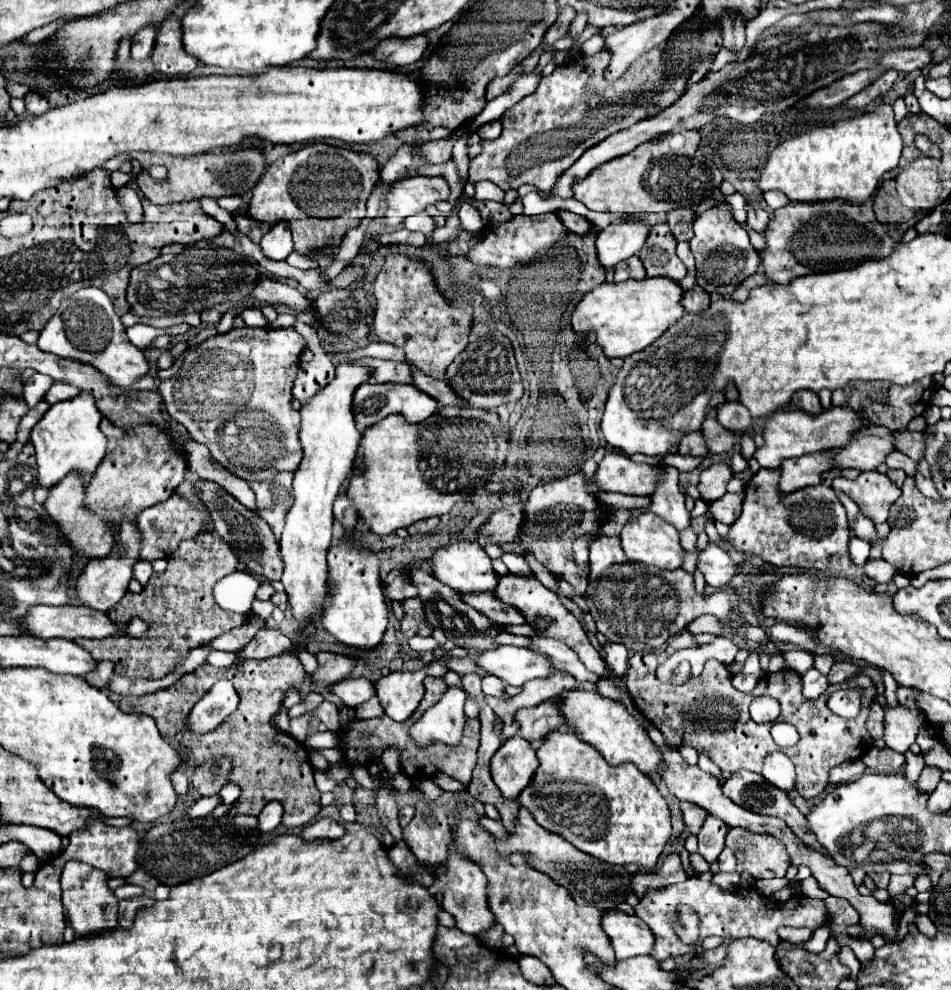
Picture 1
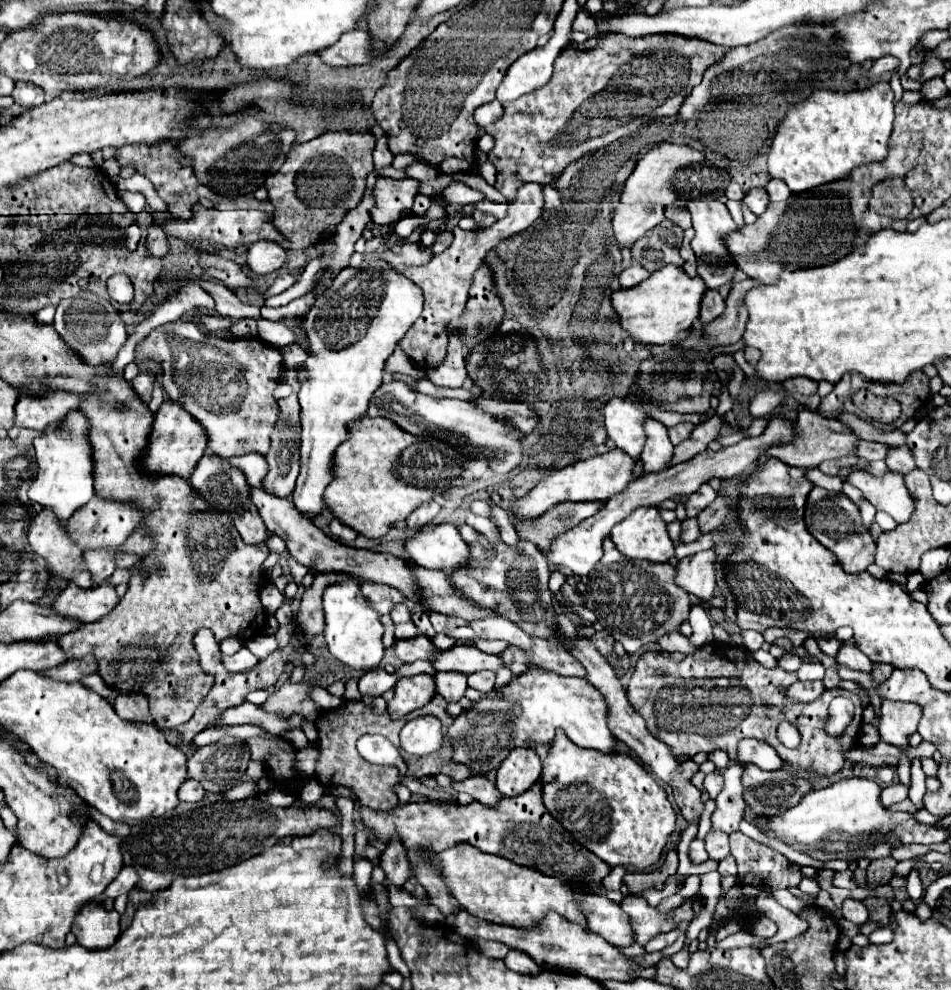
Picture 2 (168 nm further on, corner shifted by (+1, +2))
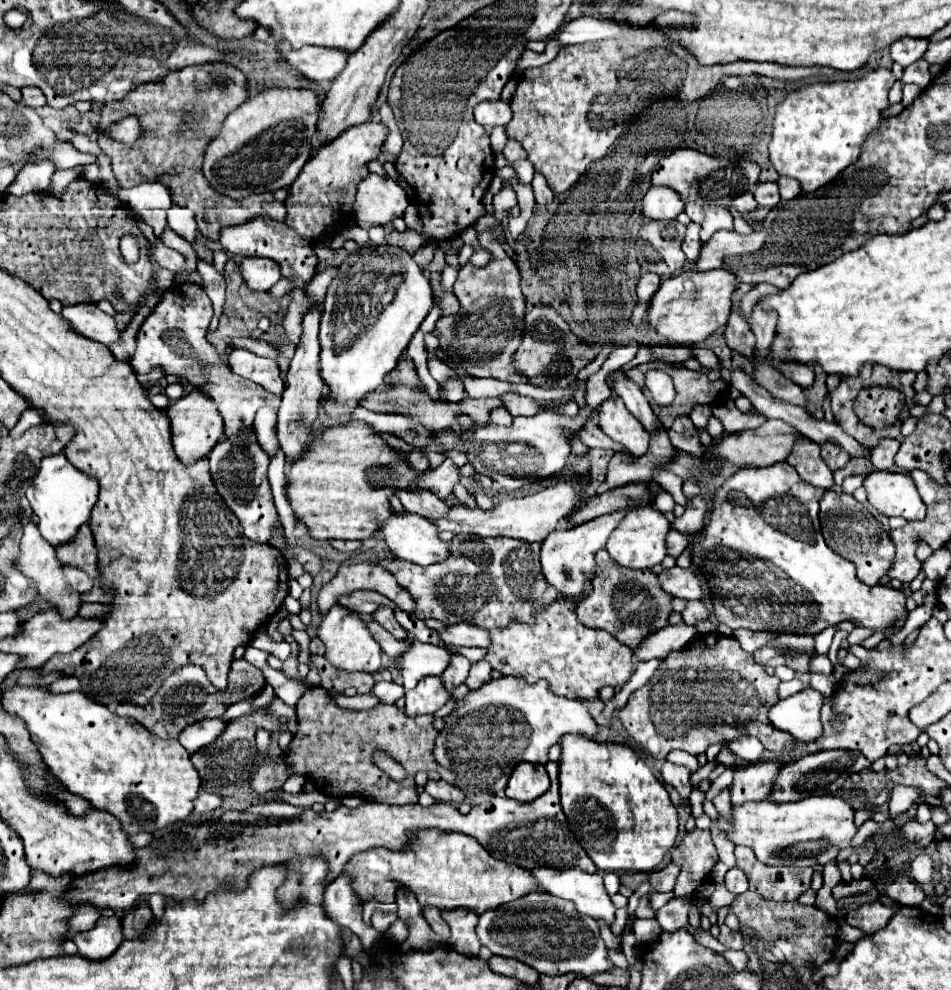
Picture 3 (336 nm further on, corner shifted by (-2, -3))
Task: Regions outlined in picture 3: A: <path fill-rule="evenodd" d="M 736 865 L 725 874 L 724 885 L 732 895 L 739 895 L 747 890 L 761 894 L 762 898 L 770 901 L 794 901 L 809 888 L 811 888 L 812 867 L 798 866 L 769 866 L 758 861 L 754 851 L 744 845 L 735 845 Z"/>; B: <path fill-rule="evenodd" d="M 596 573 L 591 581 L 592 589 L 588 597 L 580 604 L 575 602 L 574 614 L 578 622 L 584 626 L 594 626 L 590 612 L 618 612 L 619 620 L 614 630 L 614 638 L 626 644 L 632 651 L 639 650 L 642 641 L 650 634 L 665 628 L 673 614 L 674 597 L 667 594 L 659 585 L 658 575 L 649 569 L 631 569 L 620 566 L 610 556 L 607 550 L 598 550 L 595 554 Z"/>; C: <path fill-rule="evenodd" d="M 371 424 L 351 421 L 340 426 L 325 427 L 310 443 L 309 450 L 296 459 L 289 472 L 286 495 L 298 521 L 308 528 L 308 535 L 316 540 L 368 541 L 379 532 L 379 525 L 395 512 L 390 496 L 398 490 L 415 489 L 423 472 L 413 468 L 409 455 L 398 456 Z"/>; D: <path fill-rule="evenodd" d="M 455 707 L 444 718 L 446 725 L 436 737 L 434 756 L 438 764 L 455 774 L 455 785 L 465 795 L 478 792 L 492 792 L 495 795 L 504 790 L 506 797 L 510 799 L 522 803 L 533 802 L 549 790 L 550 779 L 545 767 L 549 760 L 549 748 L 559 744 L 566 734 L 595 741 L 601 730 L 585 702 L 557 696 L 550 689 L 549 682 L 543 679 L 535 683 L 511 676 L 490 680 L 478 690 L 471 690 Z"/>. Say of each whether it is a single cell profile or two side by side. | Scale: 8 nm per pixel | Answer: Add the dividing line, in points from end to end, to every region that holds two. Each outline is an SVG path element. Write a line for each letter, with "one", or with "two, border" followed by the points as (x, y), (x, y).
A: two, border (736, 865), (747, 878), (749, 889)
B: one
C: one
D: two, border (544, 765), (532, 761), (520, 761), (511, 770), (504, 786), (505, 790)

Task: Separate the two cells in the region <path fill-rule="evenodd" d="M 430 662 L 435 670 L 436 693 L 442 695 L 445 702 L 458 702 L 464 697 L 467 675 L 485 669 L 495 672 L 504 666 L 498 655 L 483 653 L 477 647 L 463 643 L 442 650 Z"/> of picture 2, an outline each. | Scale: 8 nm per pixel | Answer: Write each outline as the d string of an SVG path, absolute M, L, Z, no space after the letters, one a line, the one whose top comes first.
M463 643L442 650L430 662L435 672L460 671L460 673L466 675L485 669L495 672L499 667L504 666L498 655L483 653L477 647L469 647L469 645Z
M437 671L434 675L436 693L443 696L445 702L458 702L464 697L468 687L467 675L460 671Z

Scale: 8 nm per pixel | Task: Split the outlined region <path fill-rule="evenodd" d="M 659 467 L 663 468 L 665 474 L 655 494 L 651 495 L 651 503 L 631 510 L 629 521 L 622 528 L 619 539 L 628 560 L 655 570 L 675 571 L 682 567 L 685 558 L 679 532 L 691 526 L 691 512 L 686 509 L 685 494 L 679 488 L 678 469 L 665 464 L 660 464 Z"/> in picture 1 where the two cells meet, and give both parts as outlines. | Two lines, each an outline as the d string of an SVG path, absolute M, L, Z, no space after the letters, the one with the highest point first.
M660 464L665 474L655 494L651 495L651 503L642 508L631 510L629 520L634 520L643 513L655 513L664 521L671 523L680 531L691 526L690 511L686 509L685 494L679 488L679 472L675 467Z
M643 513L636 519L627 521L619 539L626 558L634 563L662 571L675 571L682 567L685 550L680 545L679 531L655 513Z

